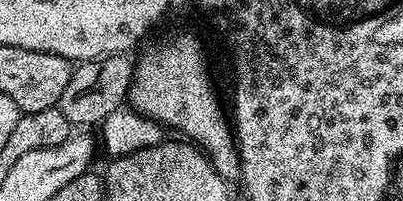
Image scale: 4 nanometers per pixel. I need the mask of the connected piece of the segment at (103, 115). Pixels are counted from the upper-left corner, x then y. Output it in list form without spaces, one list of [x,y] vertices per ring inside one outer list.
[[[130,53],[114,54],[104,58],[94,58],[92,62],[78,63],[69,76],[69,84],[65,92],[61,92],[61,100],[57,109],[69,120],[72,127],[98,127],[111,113],[120,110],[128,101],[131,93],[131,81],[135,75],[136,59]]]

